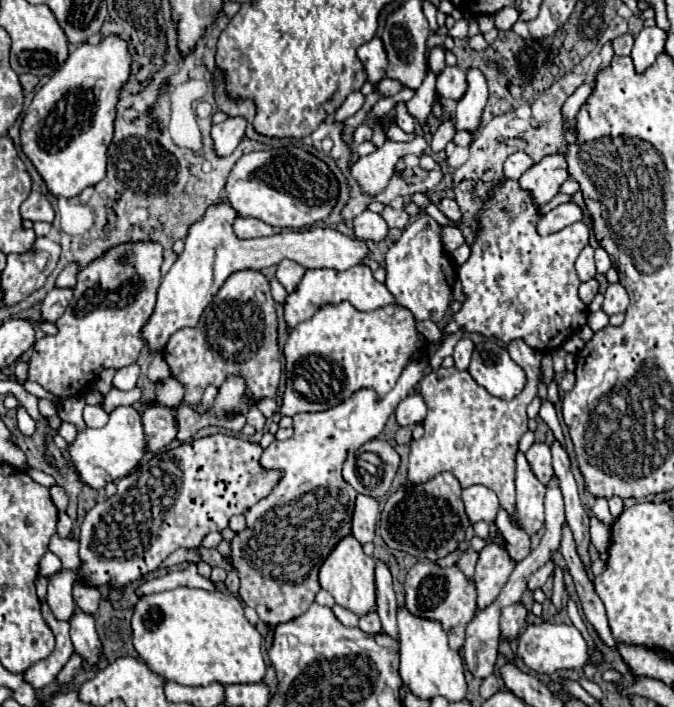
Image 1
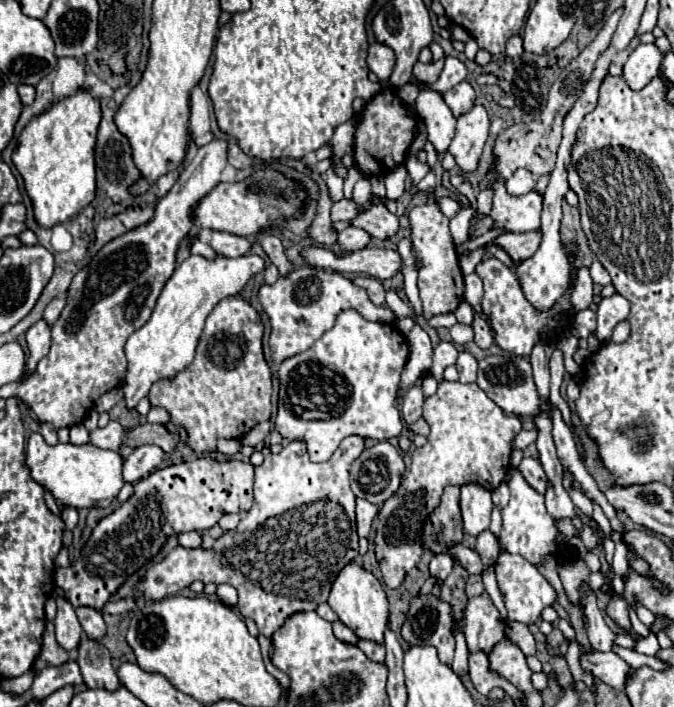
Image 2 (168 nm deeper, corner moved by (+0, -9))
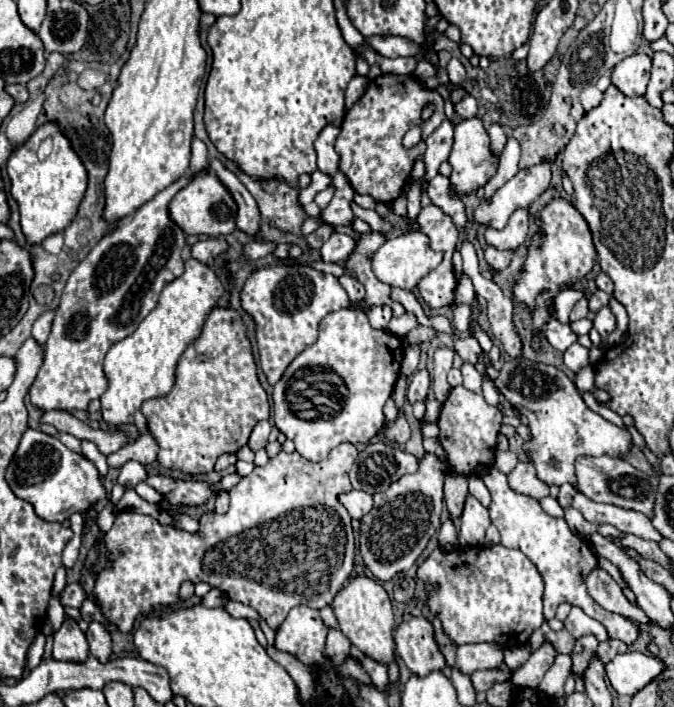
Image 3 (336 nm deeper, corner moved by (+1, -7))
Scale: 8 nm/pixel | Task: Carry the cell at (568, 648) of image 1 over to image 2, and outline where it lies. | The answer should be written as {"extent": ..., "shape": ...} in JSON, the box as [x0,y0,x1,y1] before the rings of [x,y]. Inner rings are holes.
{"extent":[580,651,632,691],"shape":[[[590,651],[586,655],[580,655],[580,661],[588,673],[592,673],[594,677],[598,677],[616,691],[624,691],[626,681],[632,675],[632,667],[612,651],[608,653]]]}

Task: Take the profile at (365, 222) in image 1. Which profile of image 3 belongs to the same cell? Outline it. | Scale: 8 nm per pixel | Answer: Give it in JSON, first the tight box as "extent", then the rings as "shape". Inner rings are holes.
{"extent":[321,233,355,263],"shape":[[[333,233],[329,241],[321,247],[321,257],[325,263],[339,263],[347,259],[355,249],[355,239],[345,233]]]}

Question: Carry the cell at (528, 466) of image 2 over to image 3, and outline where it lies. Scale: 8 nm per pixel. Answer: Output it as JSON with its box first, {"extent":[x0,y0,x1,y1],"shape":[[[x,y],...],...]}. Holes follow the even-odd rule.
{"extent":[507,461,549,499],"shape":[[[519,461],[517,467],[507,475],[509,487],[517,493],[531,495],[535,499],[549,497],[549,487],[537,477],[537,471],[531,461]]]}

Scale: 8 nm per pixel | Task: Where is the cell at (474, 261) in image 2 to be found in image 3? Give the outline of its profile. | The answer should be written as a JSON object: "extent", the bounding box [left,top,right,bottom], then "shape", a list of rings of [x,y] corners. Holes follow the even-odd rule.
{"extent":[485,245,515,271],"shape":[[[487,245],[487,247],[485,247],[485,259],[487,259],[487,263],[489,263],[489,267],[491,267],[493,271],[505,269],[505,267],[511,263],[513,255],[515,255],[513,249],[499,251],[499,249],[495,249],[493,245]]]}

